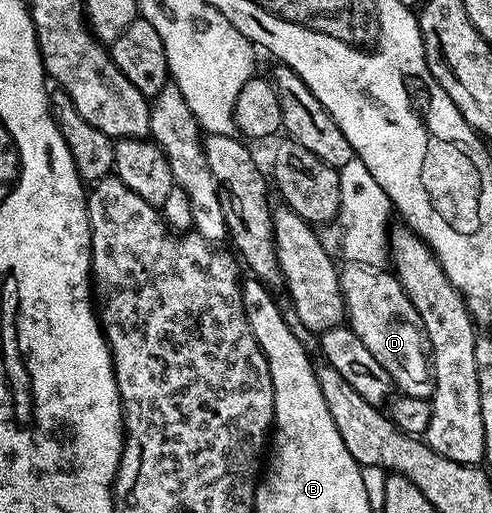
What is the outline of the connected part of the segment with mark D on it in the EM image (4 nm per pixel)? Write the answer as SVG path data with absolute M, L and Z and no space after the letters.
M343 264L340 287L346 296L348 328L372 351L372 359L388 371L391 382L403 394L429 398L434 391L434 375L428 356L426 330L412 299L393 272L373 265Z

